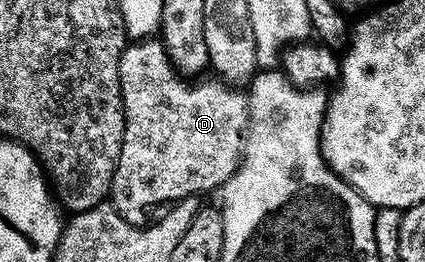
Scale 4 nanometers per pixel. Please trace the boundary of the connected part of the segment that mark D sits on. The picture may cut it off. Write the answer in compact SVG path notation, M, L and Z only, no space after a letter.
M138 38L127 43L126 49L123 50L120 58L120 86L122 87L122 104L126 115L126 129L124 130L124 142L120 150L118 165L114 171L114 177L110 183L110 195L108 197L109 203L113 204L120 214L120 218L124 218L124 222L139 226L145 225L148 220L146 215L149 214L150 208L156 207L157 204L169 206L183 200L185 196L198 196L203 194L202 192L212 191L213 188L214 191L221 189L226 180L232 178L232 174L238 168L238 164L242 160L242 149L246 139L246 125L250 123L250 101L245 91L239 90L218 78L213 78L214 80L206 79L198 78L191 82L189 79L183 78L172 66L161 39Z

